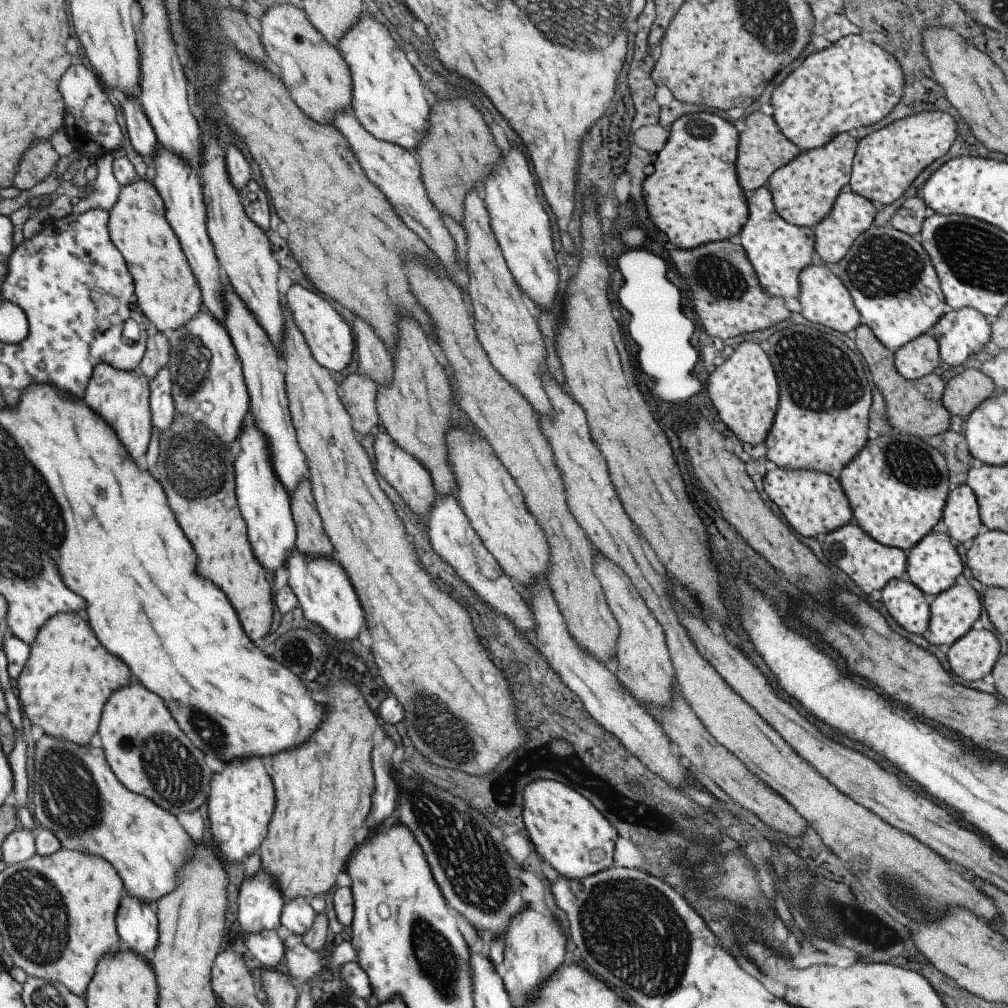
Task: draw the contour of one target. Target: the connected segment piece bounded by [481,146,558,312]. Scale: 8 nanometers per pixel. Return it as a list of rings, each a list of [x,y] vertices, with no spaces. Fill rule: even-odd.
[[[510,146],[510,152],[502,154],[492,174],[484,178],[481,189],[490,216],[490,226],[518,288],[528,295],[540,312],[544,310],[544,304],[546,308],[550,308],[550,302],[554,302],[558,290],[558,268],[556,252],[552,248],[552,230],[548,214],[538,200],[528,160],[518,146]]]

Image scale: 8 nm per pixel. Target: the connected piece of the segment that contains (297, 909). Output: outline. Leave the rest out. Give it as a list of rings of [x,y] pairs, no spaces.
[[[298,897],[286,900],[280,915],[280,924],[283,929],[303,936],[308,932],[316,918],[316,911],[309,900]]]

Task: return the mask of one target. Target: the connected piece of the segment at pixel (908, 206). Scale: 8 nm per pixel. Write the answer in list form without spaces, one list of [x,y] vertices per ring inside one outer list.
[[[921,196],[910,197],[902,204],[900,210],[892,216],[890,225],[904,234],[920,234],[924,221],[934,215],[933,209],[922,200]]]

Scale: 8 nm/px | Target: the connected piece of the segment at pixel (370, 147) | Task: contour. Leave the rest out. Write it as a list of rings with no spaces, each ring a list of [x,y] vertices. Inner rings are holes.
[[[344,110],[334,114],[332,126],[336,127],[350,144],[350,150],[354,154],[362,170],[382,190],[382,194],[388,198],[388,202],[394,206],[394,212],[404,220],[404,224],[414,230],[420,238],[426,242],[428,248],[435,254],[443,267],[450,273],[456,274],[461,268],[457,262],[455,242],[445,227],[441,214],[436,210],[434,203],[428,198],[423,180],[420,164],[415,154],[404,150],[401,146],[378,140],[370,134],[361,122],[352,113]]]

